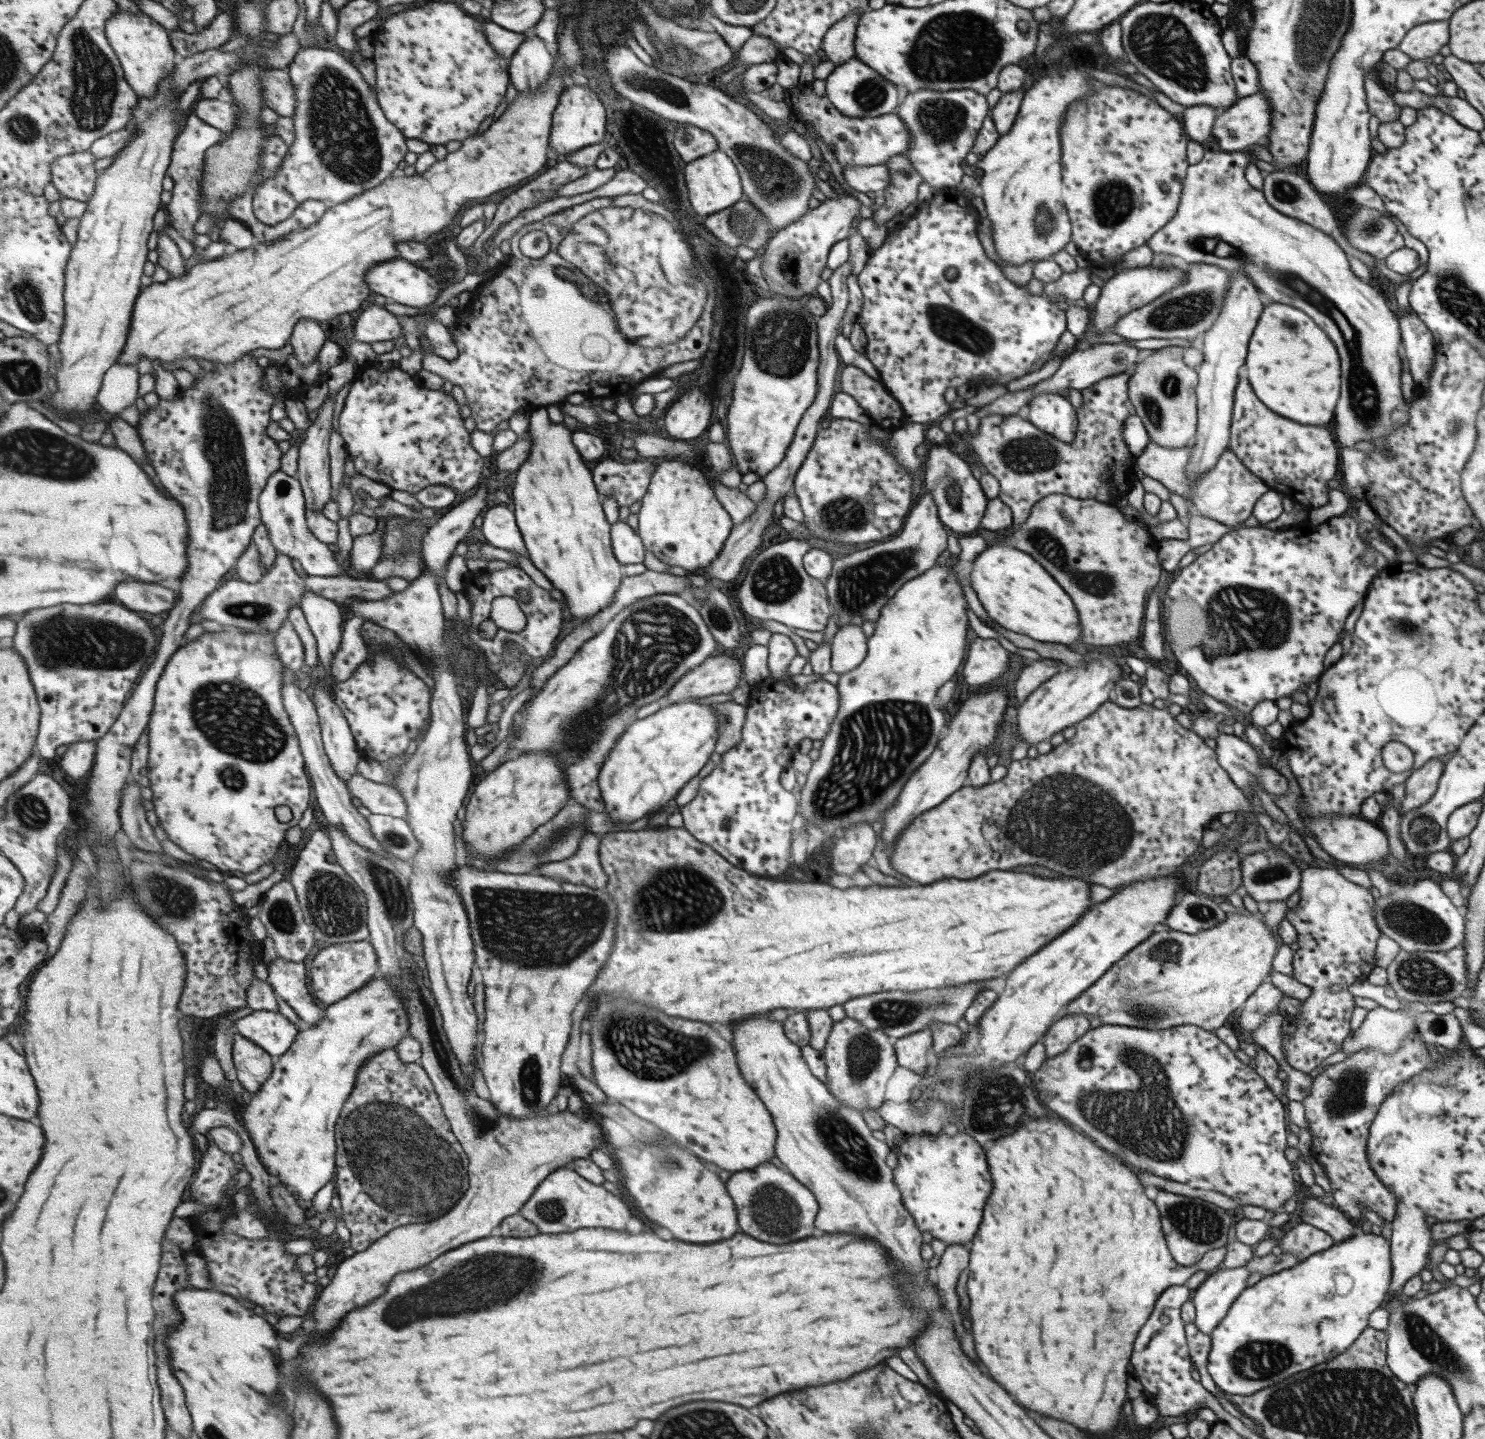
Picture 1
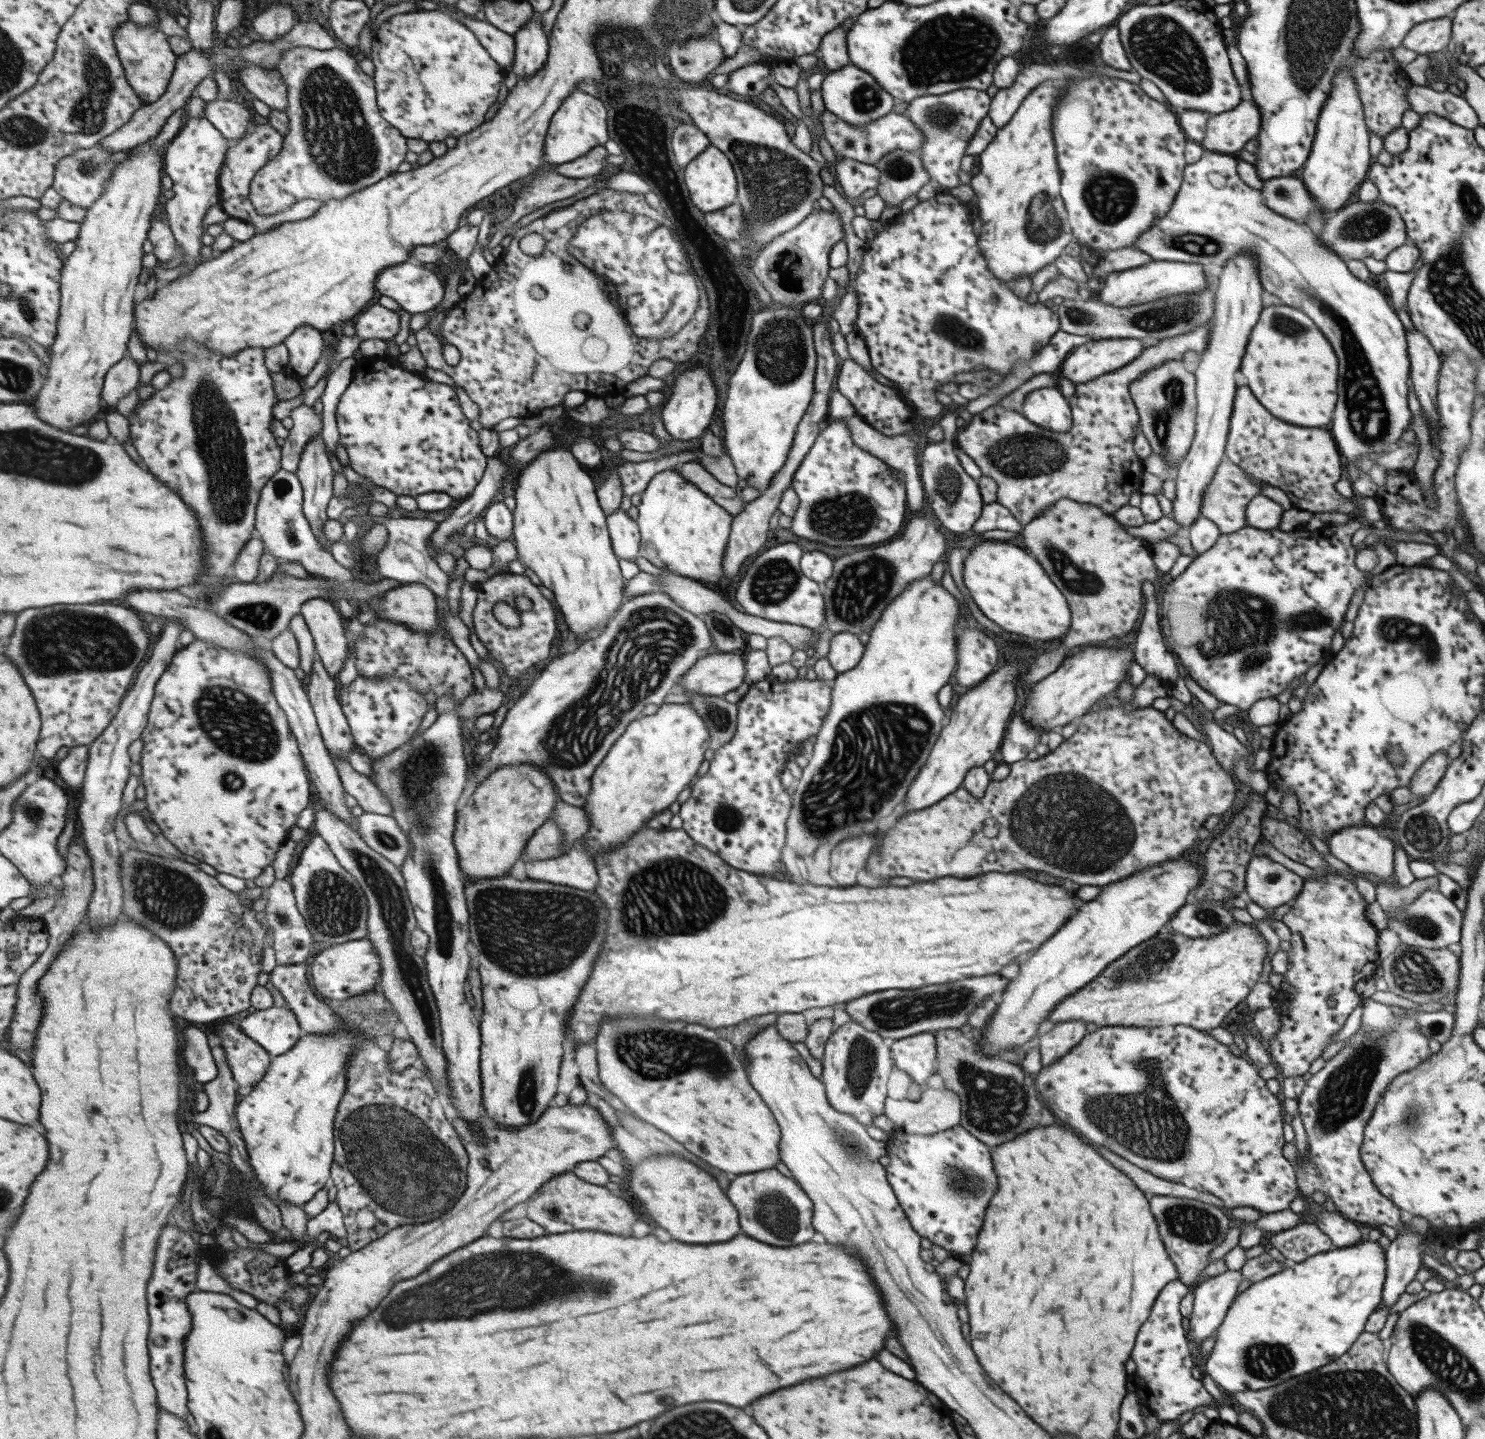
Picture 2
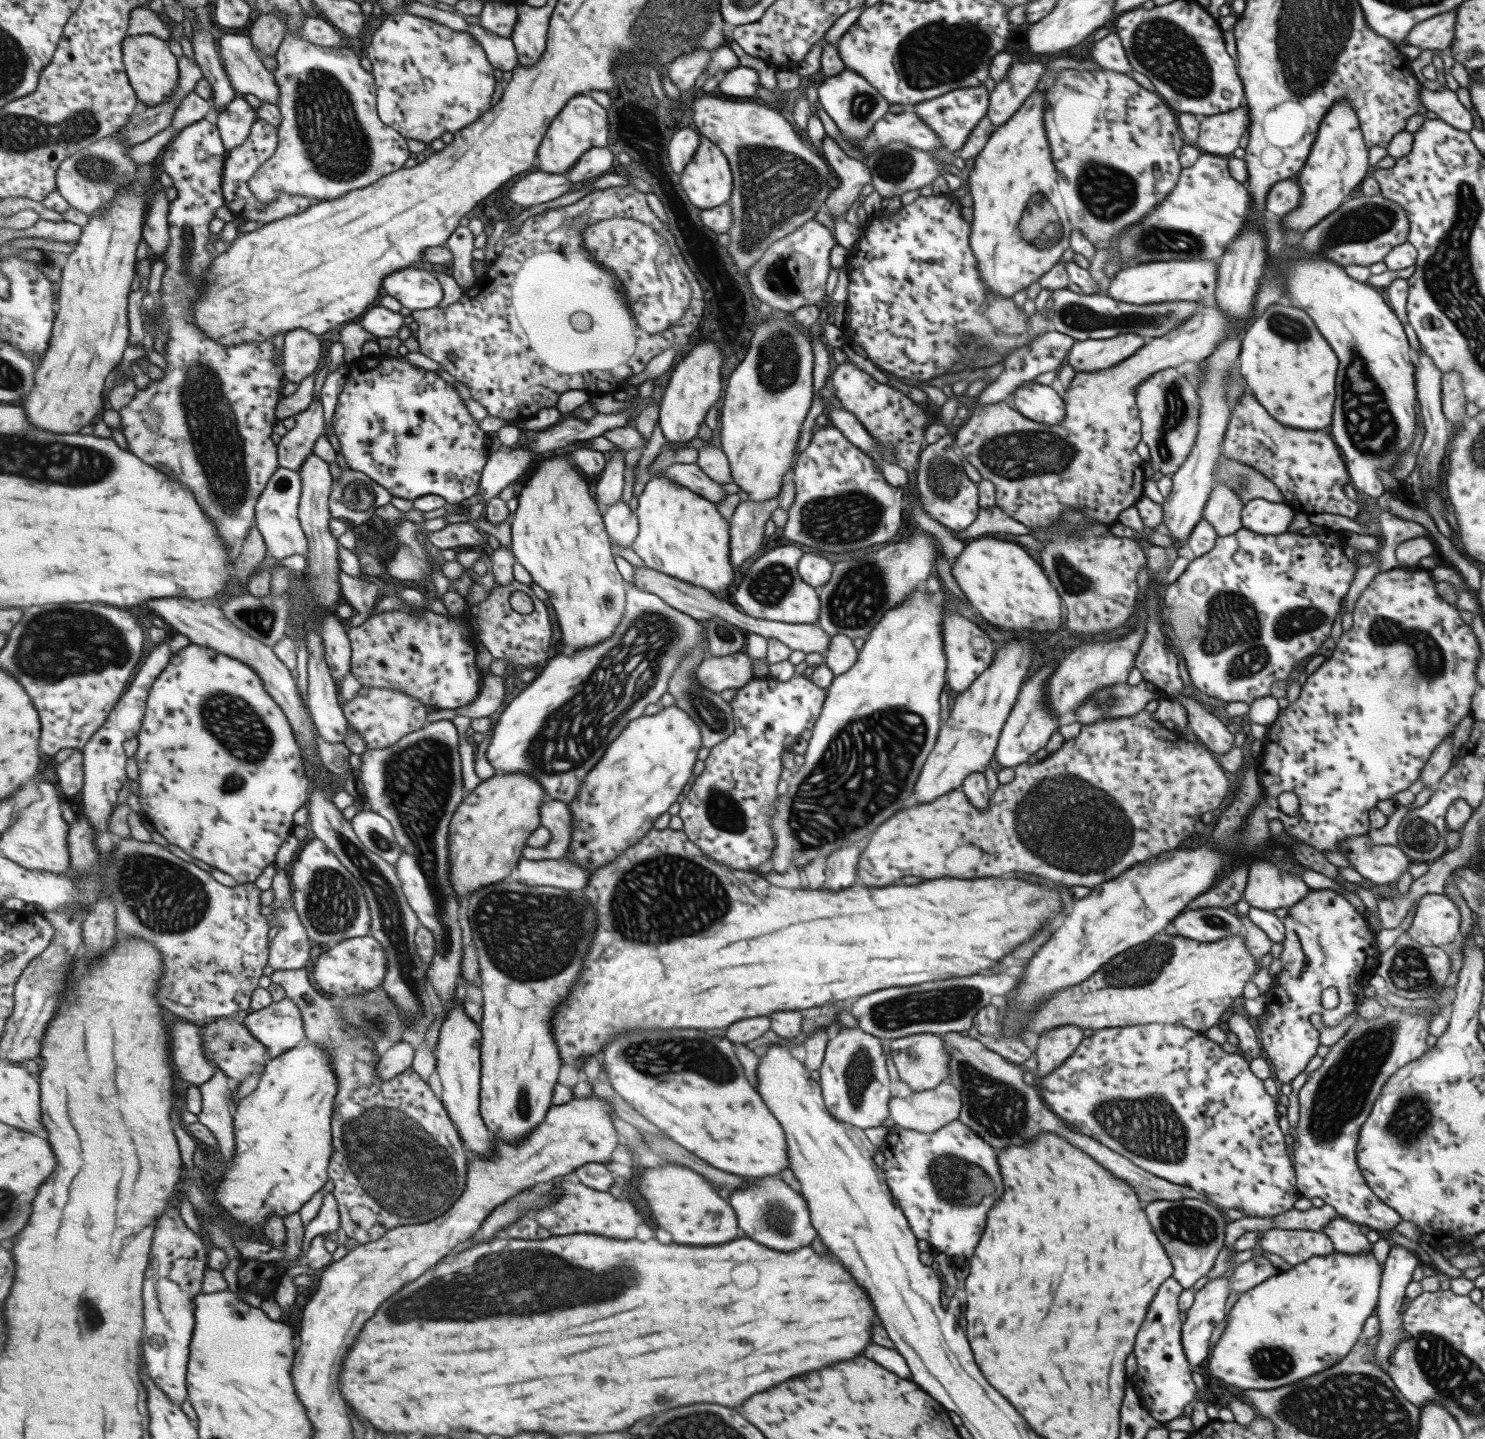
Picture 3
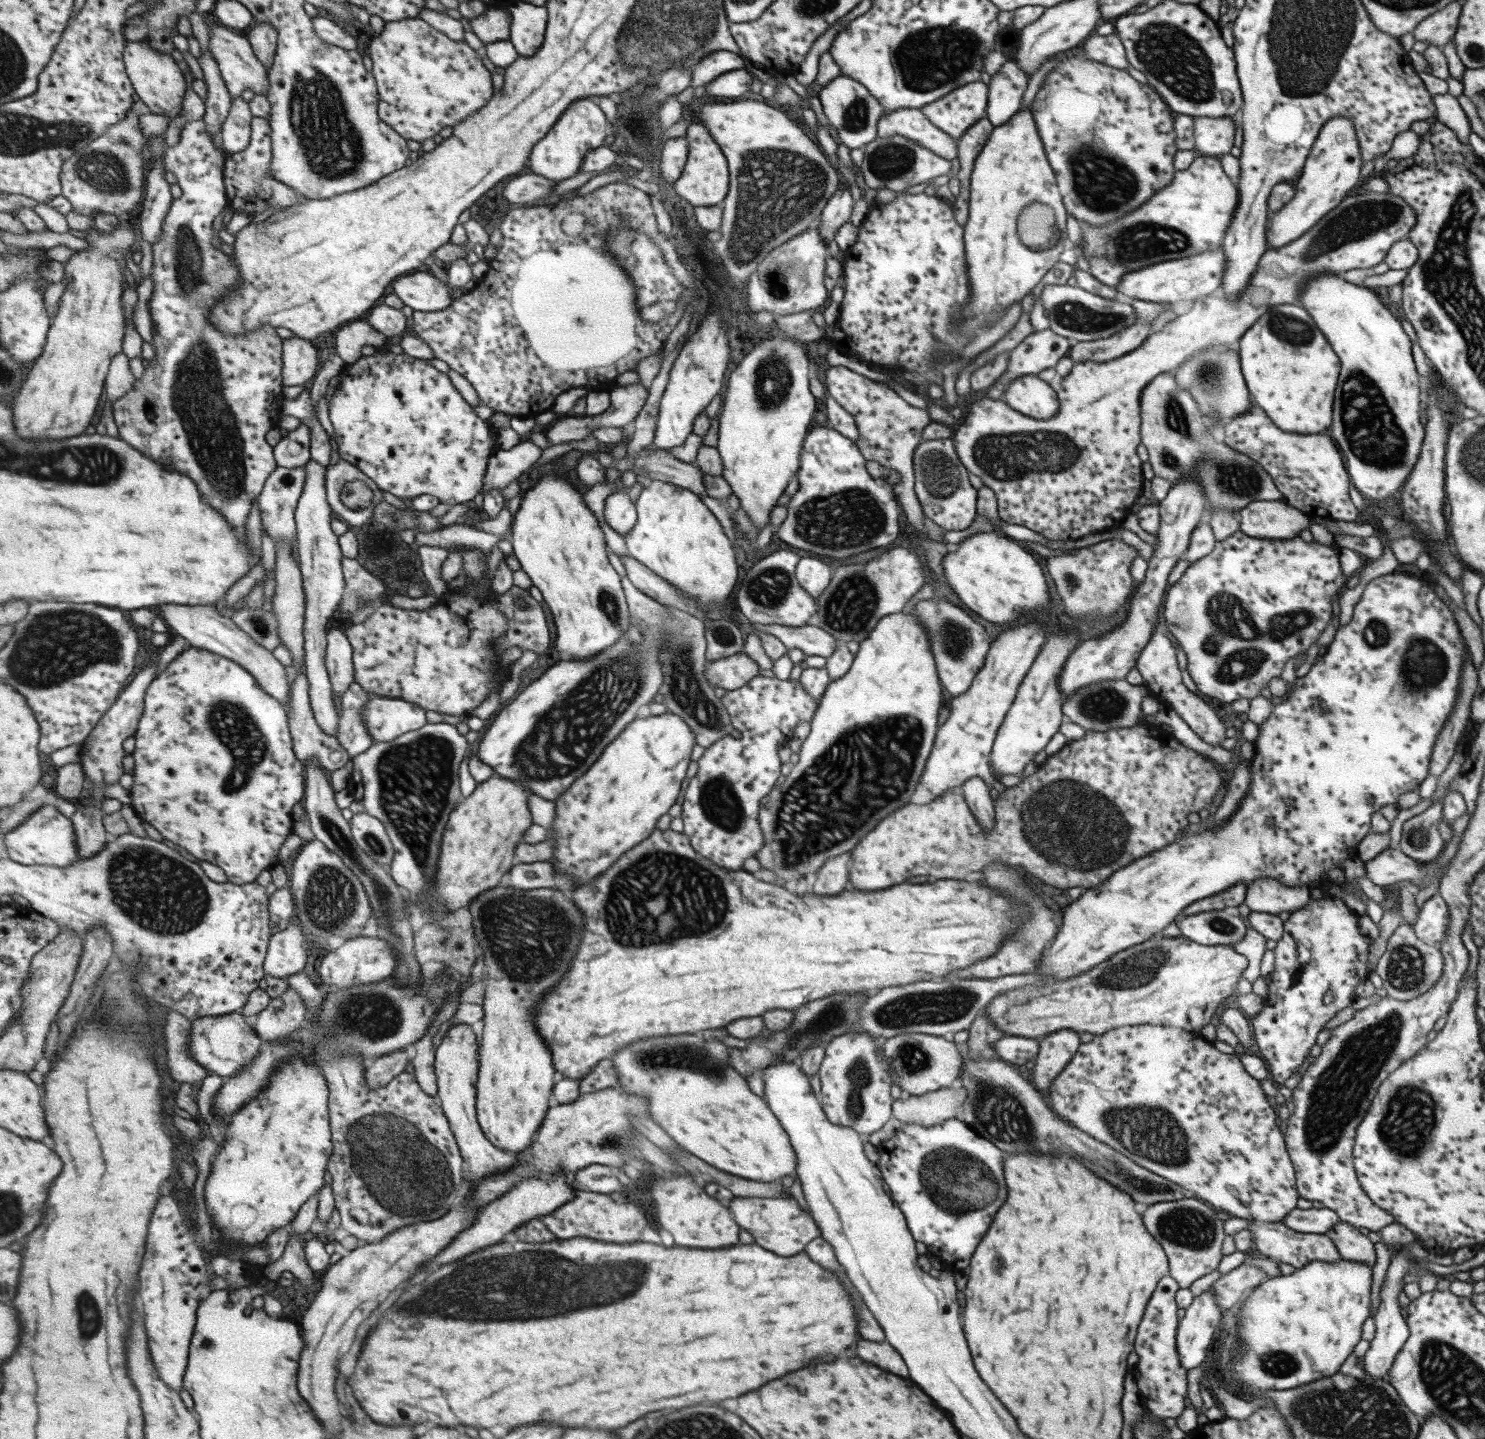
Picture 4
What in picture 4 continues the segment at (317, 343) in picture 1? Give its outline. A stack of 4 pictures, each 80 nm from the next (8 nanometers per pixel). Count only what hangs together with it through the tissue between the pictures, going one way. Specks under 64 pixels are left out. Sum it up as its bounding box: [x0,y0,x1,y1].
[284,336,321,386]

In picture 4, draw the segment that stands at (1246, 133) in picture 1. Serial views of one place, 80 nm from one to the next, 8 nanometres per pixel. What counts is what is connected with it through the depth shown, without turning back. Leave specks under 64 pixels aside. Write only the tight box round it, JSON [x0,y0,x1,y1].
[1193,117,1235,158]

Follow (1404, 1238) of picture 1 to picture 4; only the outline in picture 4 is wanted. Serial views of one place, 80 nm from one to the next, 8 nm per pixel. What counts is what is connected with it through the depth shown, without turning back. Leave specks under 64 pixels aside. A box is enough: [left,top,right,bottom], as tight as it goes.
[1362,1252,1412,1380]

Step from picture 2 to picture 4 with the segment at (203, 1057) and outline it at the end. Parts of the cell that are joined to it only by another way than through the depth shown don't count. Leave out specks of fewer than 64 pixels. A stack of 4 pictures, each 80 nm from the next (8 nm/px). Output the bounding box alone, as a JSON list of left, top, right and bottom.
[164,1009,212,1082]

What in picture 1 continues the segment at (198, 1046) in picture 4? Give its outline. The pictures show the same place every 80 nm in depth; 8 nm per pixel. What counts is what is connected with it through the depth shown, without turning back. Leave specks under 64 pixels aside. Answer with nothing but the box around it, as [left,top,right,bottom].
[234,1035,276,1094]

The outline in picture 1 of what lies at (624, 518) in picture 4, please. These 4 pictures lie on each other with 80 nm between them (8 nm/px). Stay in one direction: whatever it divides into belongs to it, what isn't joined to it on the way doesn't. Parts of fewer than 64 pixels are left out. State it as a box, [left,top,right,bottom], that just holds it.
[612,521,646,564]

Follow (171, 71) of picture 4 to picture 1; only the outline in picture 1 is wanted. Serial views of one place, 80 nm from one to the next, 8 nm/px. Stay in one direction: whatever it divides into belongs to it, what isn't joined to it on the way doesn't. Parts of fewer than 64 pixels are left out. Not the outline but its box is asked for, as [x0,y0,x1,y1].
[107,10,179,97]

